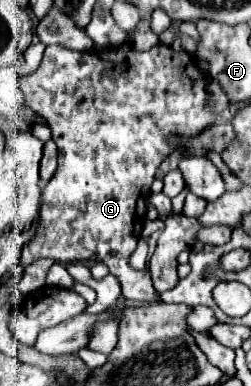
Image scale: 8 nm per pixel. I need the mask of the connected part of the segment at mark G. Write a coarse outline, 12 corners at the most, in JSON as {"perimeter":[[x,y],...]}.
{"perimeter":[[50,45],[20,77],[58,145],[22,267],[124,297],[150,183],[218,119],[196,57]]}

